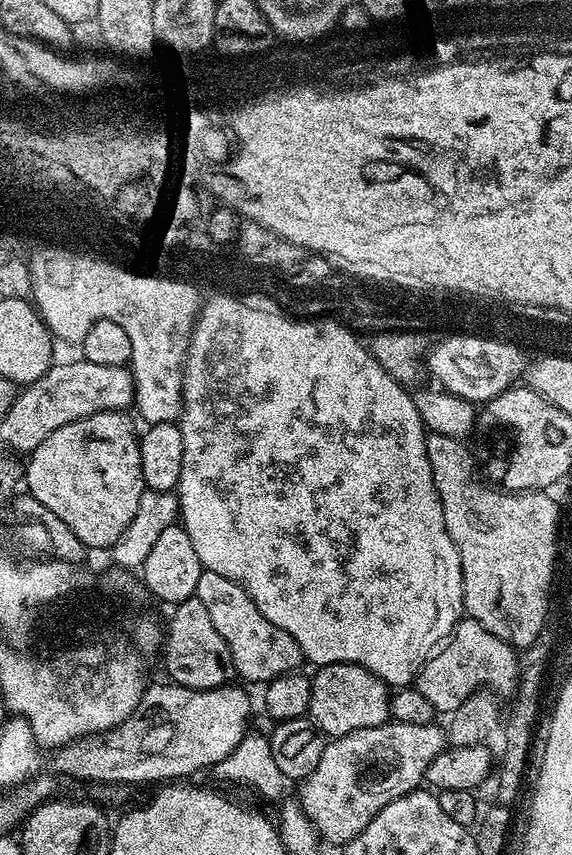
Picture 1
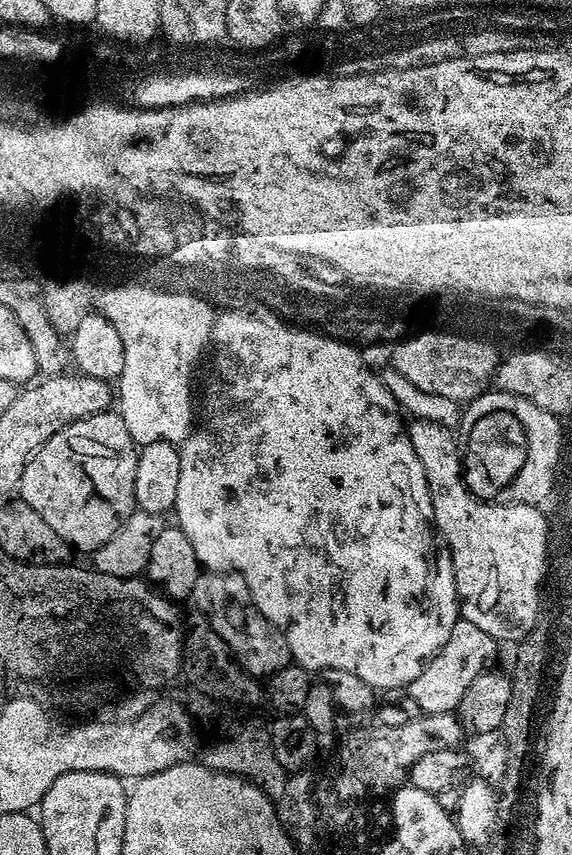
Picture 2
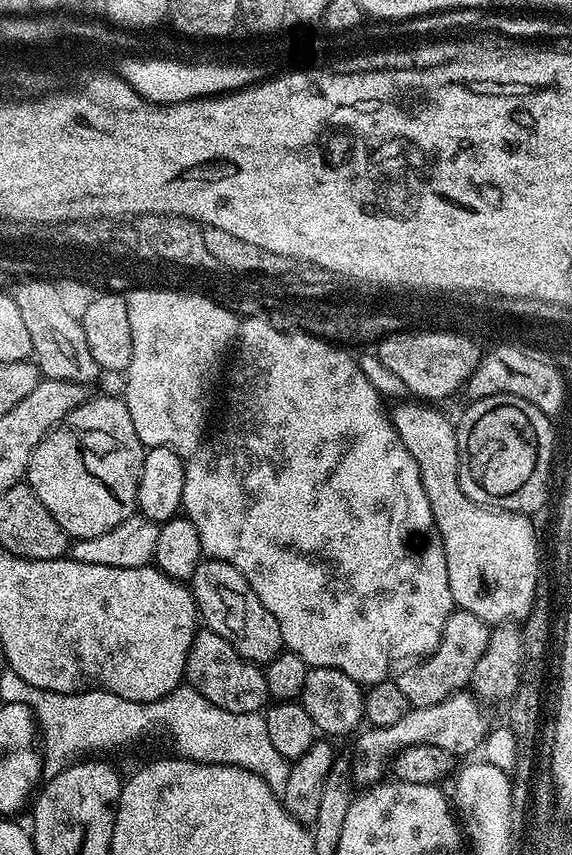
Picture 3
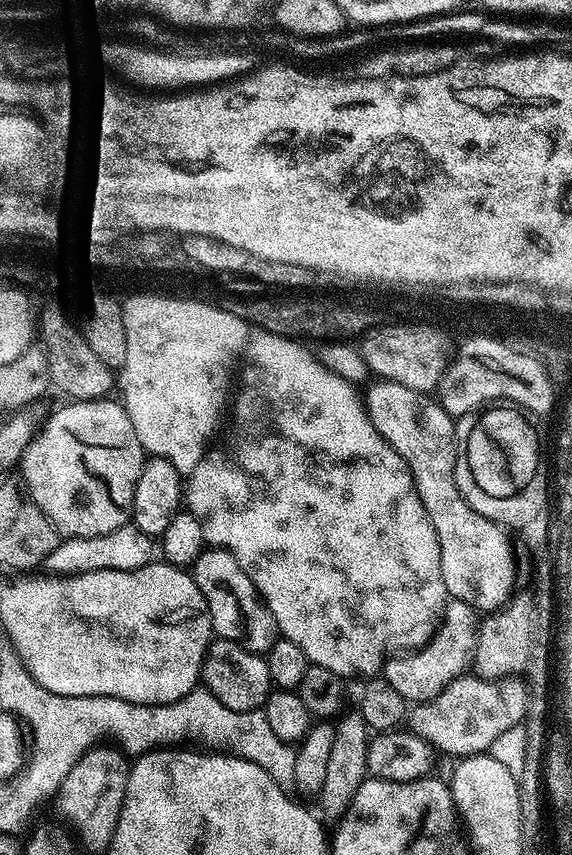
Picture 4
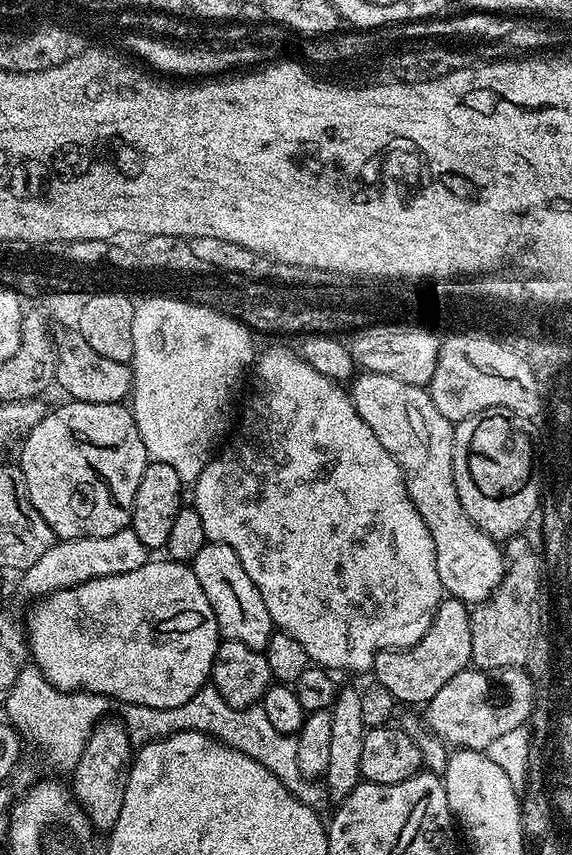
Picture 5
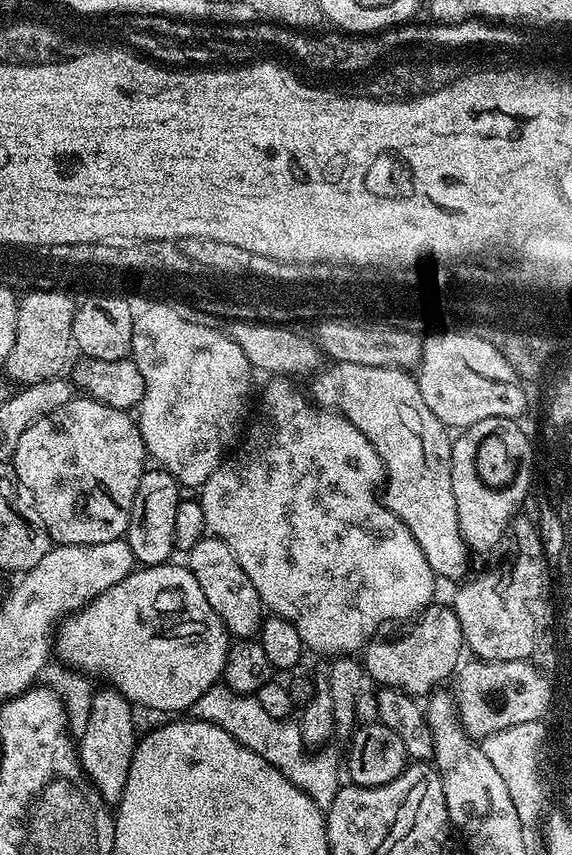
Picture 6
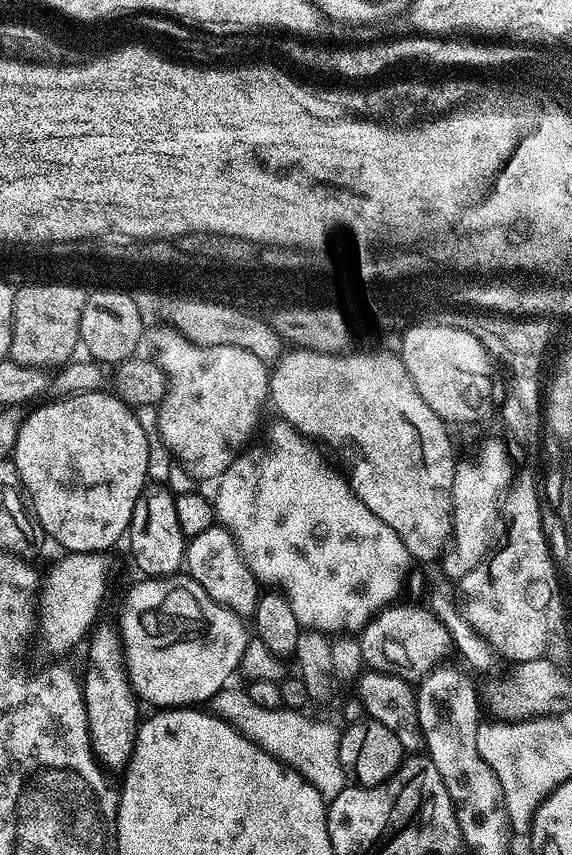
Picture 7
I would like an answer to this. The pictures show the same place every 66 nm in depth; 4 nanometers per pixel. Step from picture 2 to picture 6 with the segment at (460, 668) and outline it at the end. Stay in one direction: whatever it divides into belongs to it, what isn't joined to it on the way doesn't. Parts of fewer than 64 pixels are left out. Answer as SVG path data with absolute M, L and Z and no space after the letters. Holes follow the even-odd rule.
M433 602L420 613L409 632L397 640L377 638L363 649L362 663L367 679L380 688L397 688L417 698L427 697L437 691L444 679L459 669L466 645L458 614L447 603Z

